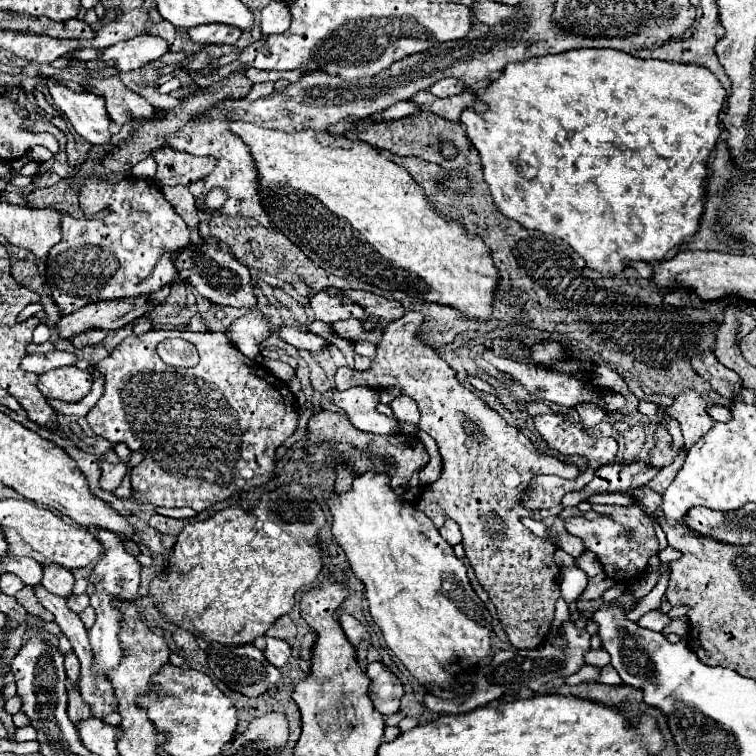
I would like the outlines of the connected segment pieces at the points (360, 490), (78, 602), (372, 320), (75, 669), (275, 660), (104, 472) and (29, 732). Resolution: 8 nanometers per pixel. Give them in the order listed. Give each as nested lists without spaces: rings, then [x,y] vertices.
[[[363,472],[359,476],[355,476],[353,484],[351,484],[351,490],[349,492],[329,492],[325,494],[325,500],[327,500],[327,506],[331,510],[331,516],[333,516],[333,522],[331,522],[331,532],[337,540],[337,544],[345,550],[347,558],[349,558],[349,564],[351,564],[351,570],[355,574],[357,580],[361,580],[365,584],[365,596],[369,600],[369,612],[375,620],[375,624],[381,628],[383,632],[383,638],[387,642],[387,646],[393,650],[393,654],[401,660],[401,664],[421,682],[421,684],[439,684],[439,686],[447,686],[447,684],[459,684],[459,674],[473,668],[479,660],[483,660],[489,650],[491,650],[491,614],[489,610],[485,608],[485,604],[477,598],[477,594],[473,592],[469,580],[467,580],[467,568],[465,564],[455,556],[453,552],[453,546],[439,534],[439,530],[435,528],[435,524],[423,514],[419,512],[413,504],[401,500],[397,496],[397,492],[389,486],[389,478],[385,474],[379,474],[379,472]]]
[[[81,594],[81,596],[69,596],[69,598],[67,598],[67,606],[69,606],[75,614],[79,614],[79,612],[83,612],[83,610],[89,606],[89,598],[87,598],[85,594]]]
[[[319,292],[311,298],[311,310],[315,312],[315,318],[321,322],[329,322],[335,324],[339,320],[349,320],[349,318],[357,318],[363,324],[363,330],[371,332],[379,326],[379,318],[367,314],[359,304],[355,304],[353,300],[349,300],[343,294],[335,294],[335,292]]]
[[[75,652],[67,654],[67,658],[65,658],[65,672],[67,672],[69,682],[77,684],[77,680],[79,680],[79,658],[75,658]]]
[[[265,638],[267,642],[267,648],[265,648],[265,658],[275,666],[275,668],[281,668],[289,656],[291,656],[291,646],[285,642],[285,640],[279,640],[279,638]]]
[[[101,462],[101,480],[99,480],[101,488],[113,492],[121,484],[125,472],[127,472],[127,464],[123,464],[123,462],[119,462],[119,464]]]
[[[27,726],[24,728],[18,728],[12,739],[13,741],[20,743],[34,741],[36,740],[36,737],[37,737],[36,730],[32,726]]]

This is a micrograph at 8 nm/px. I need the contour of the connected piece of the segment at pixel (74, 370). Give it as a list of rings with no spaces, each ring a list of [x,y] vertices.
[[[77,366],[55,368],[55,370],[39,376],[37,388],[41,390],[41,394],[45,398],[55,398],[55,400],[63,400],[63,402],[79,402],[81,400],[81,374],[85,374],[85,370],[79,370]]]

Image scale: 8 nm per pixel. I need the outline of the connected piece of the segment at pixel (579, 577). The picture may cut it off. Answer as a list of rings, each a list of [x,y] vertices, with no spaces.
[[[569,566],[563,568],[559,574],[559,588],[561,588],[561,598],[565,598],[569,604],[577,602],[577,598],[581,596],[581,592],[587,586],[587,576],[581,568],[577,566]]]

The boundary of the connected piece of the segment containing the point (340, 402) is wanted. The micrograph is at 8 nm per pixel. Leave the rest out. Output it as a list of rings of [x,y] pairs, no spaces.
[[[353,386],[345,392],[335,390],[331,394],[331,404],[339,406],[349,422],[361,430],[361,432],[371,432],[371,434],[395,434],[397,432],[397,420],[387,418],[385,414],[377,412],[377,404],[379,404],[379,392],[375,392],[373,388],[365,388],[365,386]]]

